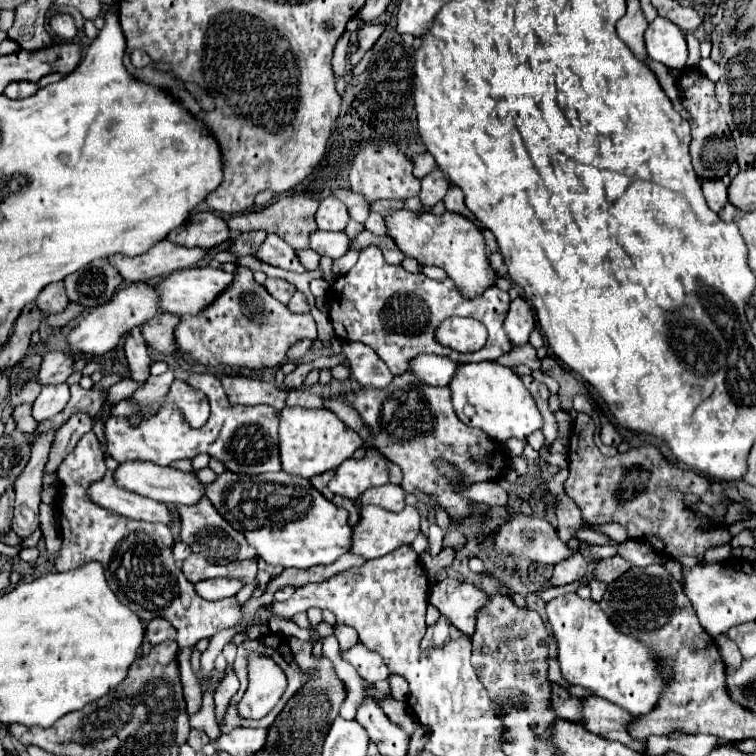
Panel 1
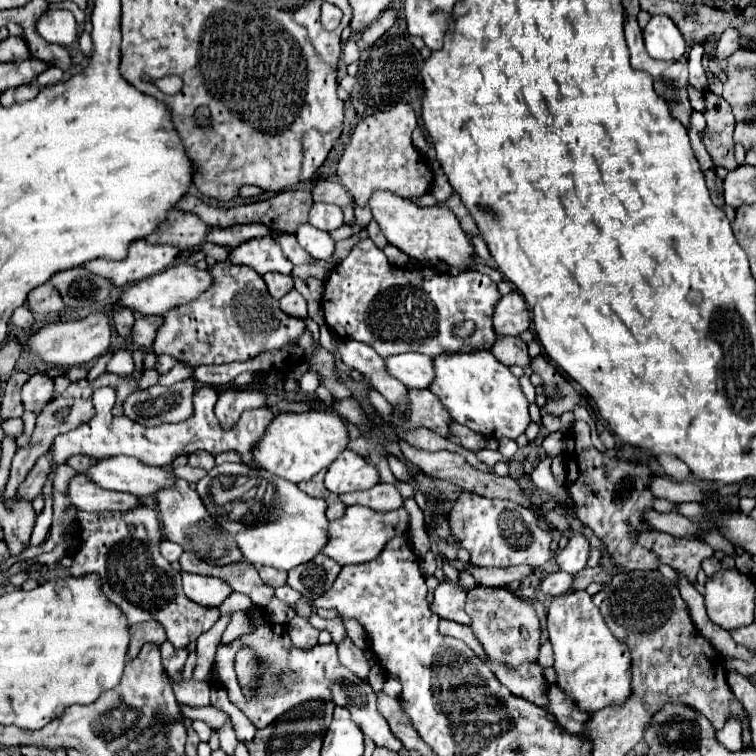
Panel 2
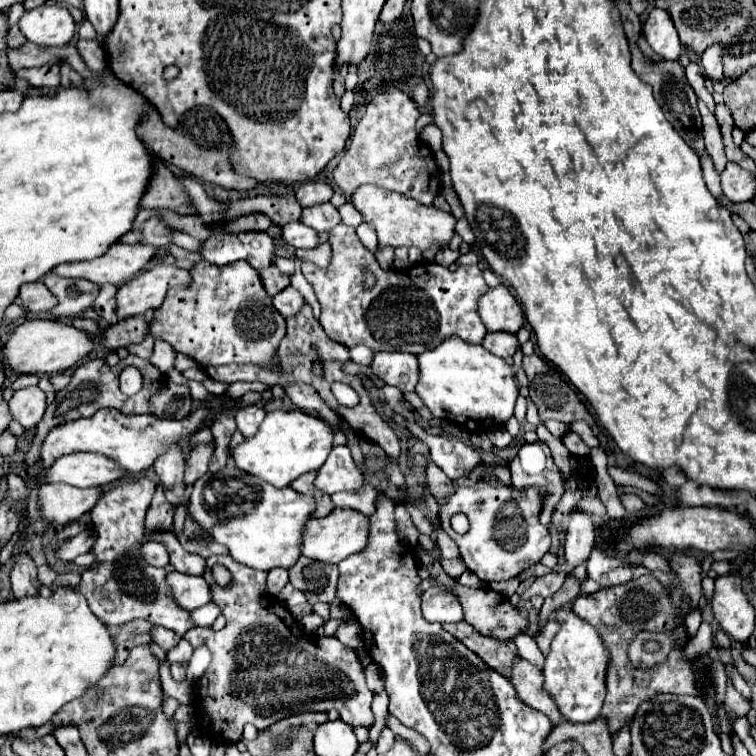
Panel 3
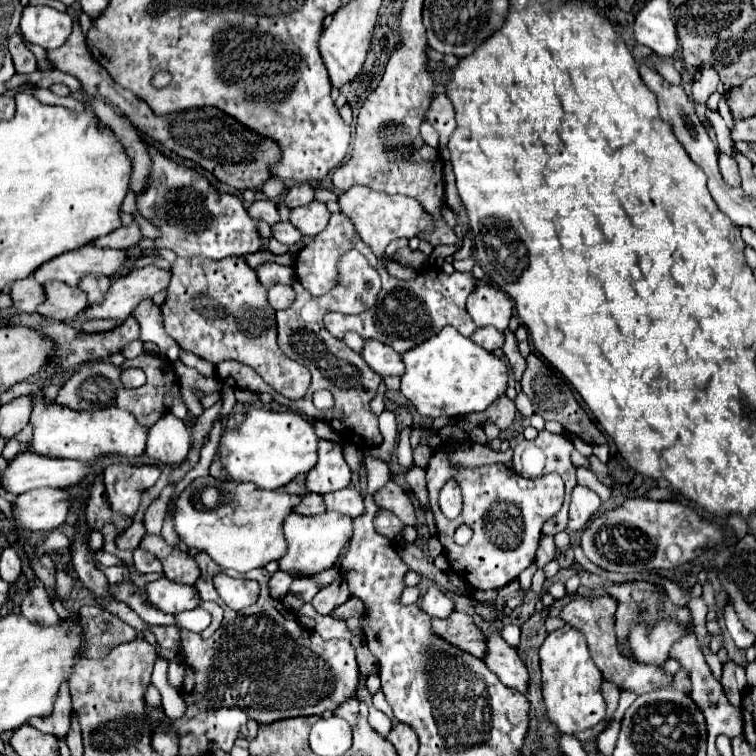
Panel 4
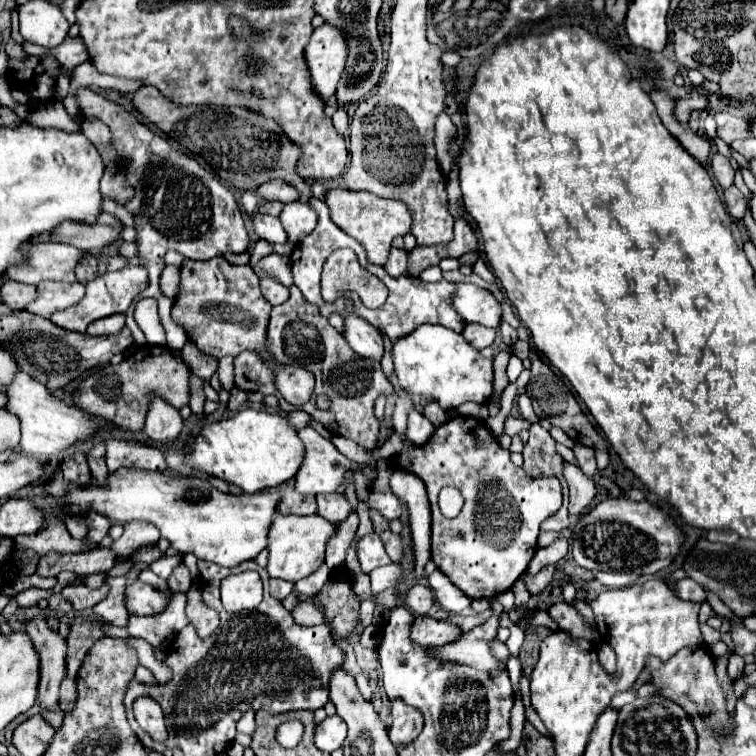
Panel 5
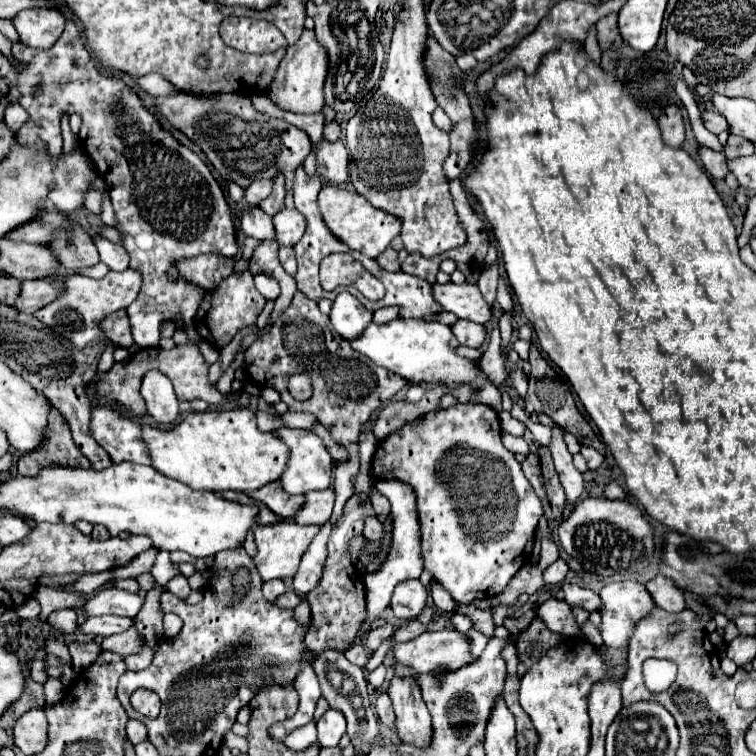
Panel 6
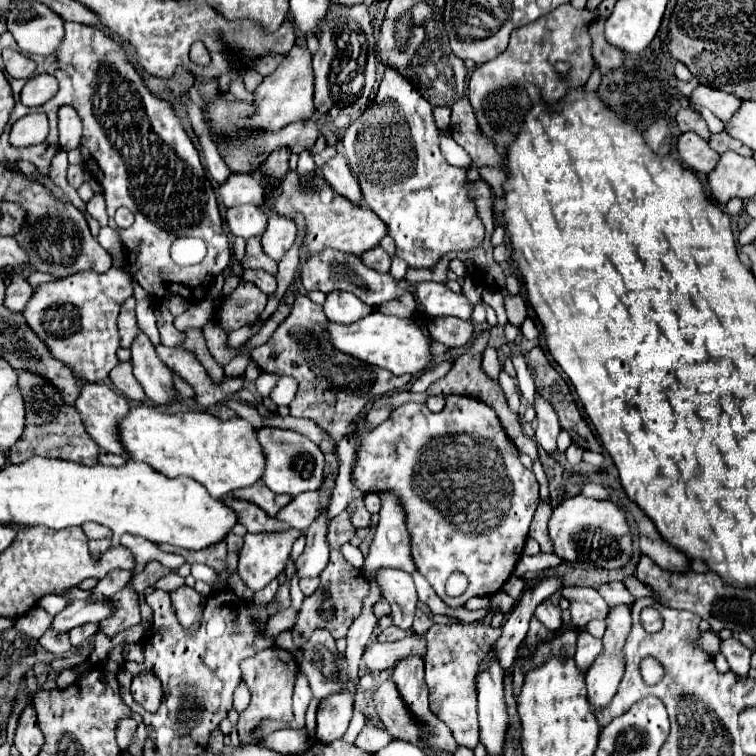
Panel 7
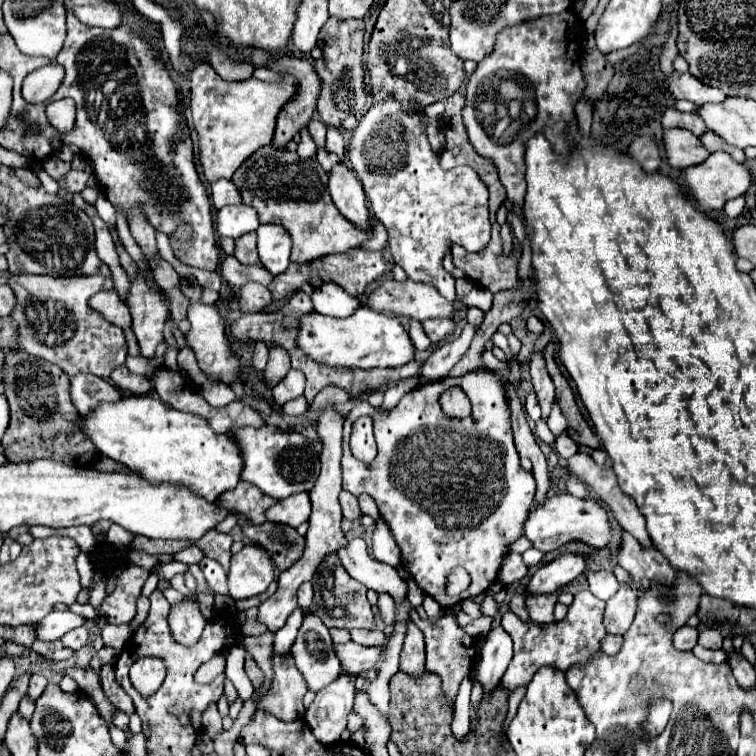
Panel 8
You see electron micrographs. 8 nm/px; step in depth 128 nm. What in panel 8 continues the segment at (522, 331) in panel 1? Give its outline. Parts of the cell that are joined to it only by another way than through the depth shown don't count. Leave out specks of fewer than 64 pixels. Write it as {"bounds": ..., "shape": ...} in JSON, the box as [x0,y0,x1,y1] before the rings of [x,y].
{"bounds":[366,280,458,318],"shape":[[[382,280],[378,290],[368,296],[366,306],[378,312],[398,314],[402,318],[454,318],[458,314],[458,306],[448,302],[438,290],[430,284],[418,284],[412,280],[396,282],[396,280]]]}

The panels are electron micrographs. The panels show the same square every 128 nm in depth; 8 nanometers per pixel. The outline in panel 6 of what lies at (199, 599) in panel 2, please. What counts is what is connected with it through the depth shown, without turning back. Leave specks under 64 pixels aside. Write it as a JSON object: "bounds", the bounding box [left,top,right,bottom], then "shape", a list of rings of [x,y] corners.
{"bounds":[84,586,144,618],"shape":[[[116,586],[110,590],[100,592],[92,600],[86,602],[84,612],[88,616],[100,616],[100,614],[118,614],[134,618],[144,604],[144,598],[130,590],[118,590]]]}

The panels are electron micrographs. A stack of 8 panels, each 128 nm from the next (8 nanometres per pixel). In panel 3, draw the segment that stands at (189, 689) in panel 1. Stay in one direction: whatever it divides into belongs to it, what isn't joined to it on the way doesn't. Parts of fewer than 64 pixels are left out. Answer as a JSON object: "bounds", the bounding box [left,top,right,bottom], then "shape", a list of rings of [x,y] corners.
{"bounds":[152,626,180,652],"shape":[[[154,626],[152,628],[152,640],[166,652],[170,652],[178,642],[180,642],[180,636],[174,634],[172,630],[168,628],[162,628],[162,626]]]}

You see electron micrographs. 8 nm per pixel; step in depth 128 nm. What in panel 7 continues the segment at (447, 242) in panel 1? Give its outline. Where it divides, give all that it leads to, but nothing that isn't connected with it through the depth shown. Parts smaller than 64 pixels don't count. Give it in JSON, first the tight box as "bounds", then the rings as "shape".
{"bounds":[262,172,388,256],"shape":[[[288,172],[286,178],[282,180],[282,184],[274,190],[270,202],[272,204],[262,206],[262,210],[266,214],[278,212],[288,218],[292,218],[296,212],[304,214],[306,236],[302,242],[300,256],[304,256],[308,252],[320,252],[326,248],[334,248],[334,250],[362,256],[362,252],[376,248],[380,244],[380,240],[388,234],[386,224],[382,224],[382,220],[378,216],[374,216],[374,212],[370,212],[370,208],[360,206],[360,204],[350,204],[344,196],[338,196],[338,192],[334,192],[330,188],[330,184],[326,184],[326,180],[320,174],[316,174],[314,180],[306,178],[300,184],[298,174]]]}

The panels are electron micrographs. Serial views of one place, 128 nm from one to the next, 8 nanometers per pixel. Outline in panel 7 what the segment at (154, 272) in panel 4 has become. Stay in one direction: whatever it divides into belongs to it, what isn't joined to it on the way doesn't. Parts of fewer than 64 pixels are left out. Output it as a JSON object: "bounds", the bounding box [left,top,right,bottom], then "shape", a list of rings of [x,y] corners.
{"bounds":[24,268,130,382],"shape":[[[110,268],[104,274],[78,272],[62,280],[36,286],[34,296],[24,308],[28,326],[46,342],[56,360],[66,362],[78,378],[88,382],[106,382],[110,370],[118,364],[116,350],[120,346],[116,318],[120,306],[130,298],[130,276],[122,268]]]}

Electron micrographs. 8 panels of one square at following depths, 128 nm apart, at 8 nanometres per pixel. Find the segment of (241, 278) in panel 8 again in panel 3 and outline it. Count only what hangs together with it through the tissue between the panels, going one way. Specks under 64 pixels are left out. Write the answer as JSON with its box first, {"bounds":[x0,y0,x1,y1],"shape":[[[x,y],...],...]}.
{"bounds":[272,286,306,318],"shape":[[[288,286],[288,288],[284,288],[280,294],[276,294],[272,302],[274,302],[274,308],[276,308],[284,318],[296,316],[296,314],[302,310],[302,306],[306,304],[306,300],[302,298],[302,294],[300,294],[296,288],[292,288],[292,286]]]}

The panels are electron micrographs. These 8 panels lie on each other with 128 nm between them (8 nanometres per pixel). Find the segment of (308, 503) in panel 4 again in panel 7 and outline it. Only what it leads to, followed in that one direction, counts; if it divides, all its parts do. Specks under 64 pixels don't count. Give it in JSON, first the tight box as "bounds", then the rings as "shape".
{"bounds":[232,482,292,516],"shape":[[[258,482],[250,488],[242,488],[242,490],[234,490],[232,492],[234,498],[244,498],[248,502],[254,502],[256,506],[260,506],[262,510],[268,512],[268,516],[276,516],[276,512],[280,512],[292,498],[284,496],[284,494],[274,494],[270,492],[270,488],[266,488],[264,482]]]}

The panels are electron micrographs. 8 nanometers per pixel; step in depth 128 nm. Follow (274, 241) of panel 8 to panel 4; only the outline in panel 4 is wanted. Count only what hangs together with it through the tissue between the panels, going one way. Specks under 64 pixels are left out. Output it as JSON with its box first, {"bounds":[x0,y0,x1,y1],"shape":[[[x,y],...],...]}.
{"bounds":[290,202,330,236],"shape":[[[312,202],[302,208],[292,210],[290,222],[304,234],[304,236],[316,236],[326,228],[330,220],[330,212],[324,202]]]}

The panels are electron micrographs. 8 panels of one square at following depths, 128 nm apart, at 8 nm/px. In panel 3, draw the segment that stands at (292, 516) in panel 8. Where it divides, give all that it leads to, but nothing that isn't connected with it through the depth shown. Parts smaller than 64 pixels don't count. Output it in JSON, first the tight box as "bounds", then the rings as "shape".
{"bounds":[332,484,382,516],"shape":[[[366,484],[356,492],[336,492],[332,496],[332,502],[340,508],[354,508],[364,516],[370,516],[374,514],[374,504],[378,504],[378,496],[382,496],[382,492],[382,488]]]}

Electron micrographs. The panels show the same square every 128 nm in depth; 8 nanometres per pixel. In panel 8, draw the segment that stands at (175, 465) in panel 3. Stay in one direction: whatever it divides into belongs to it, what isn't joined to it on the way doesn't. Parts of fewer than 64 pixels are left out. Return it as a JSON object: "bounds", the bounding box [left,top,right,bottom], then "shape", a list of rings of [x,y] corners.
{"bounds":[126,274,168,360],"shape":[[[138,274],[138,278],[132,282],[126,304],[132,314],[132,330],[140,344],[140,356],[152,360],[156,346],[164,342],[162,328],[168,314],[166,304],[146,286],[142,274]]]}

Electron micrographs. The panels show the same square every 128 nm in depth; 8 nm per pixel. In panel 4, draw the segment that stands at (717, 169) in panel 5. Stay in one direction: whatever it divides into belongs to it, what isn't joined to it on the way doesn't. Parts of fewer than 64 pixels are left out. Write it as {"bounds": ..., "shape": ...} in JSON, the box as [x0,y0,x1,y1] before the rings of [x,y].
{"bounds":[720,154,740,186],"shape":[[[720,154],[720,172],[722,178],[728,186],[740,186],[740,174],[738,174],[738,164],[734,158],[730,158],[728,154]]]}

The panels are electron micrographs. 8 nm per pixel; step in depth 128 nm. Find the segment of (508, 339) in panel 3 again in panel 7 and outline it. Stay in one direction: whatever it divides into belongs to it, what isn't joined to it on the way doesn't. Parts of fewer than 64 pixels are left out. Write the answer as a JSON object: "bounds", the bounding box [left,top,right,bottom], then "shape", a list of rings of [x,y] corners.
{"bounds":[428,318,474,348],"shape":[[[434,318],[428,324],[428,330],[436,342],[446,344],[448,348],[458,348],[470,342],[474,334],[474,324],[468,320],[466,322],[458,320],[458,318]]]}

